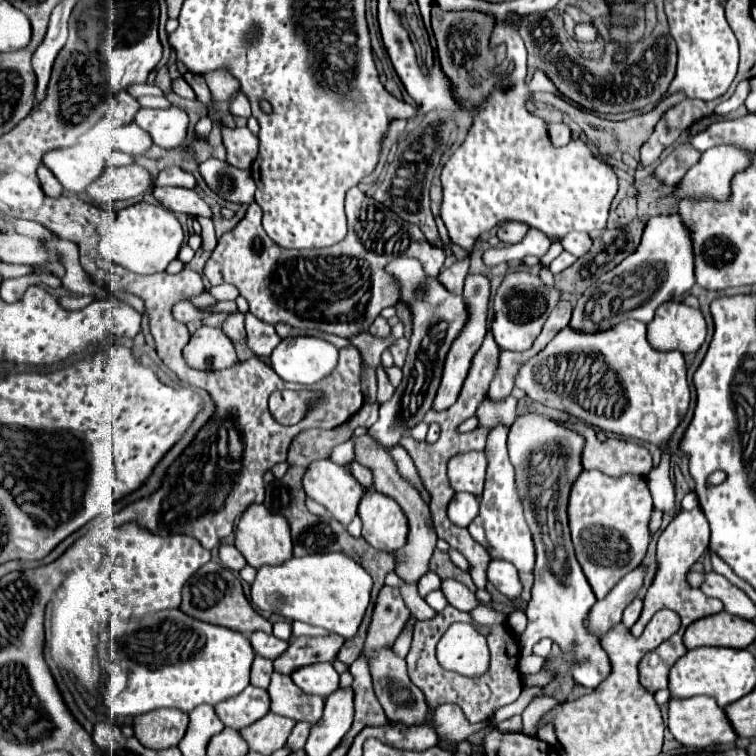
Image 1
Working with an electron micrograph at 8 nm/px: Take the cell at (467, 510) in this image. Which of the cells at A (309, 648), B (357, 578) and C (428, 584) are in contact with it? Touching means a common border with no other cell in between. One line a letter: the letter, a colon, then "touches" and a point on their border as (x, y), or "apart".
A: apart
B: apart
C: apart

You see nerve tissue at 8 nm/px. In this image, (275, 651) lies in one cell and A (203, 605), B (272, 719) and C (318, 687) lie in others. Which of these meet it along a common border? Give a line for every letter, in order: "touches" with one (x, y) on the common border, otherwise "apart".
A: touches (261, 630)
B: apart
C: apart

